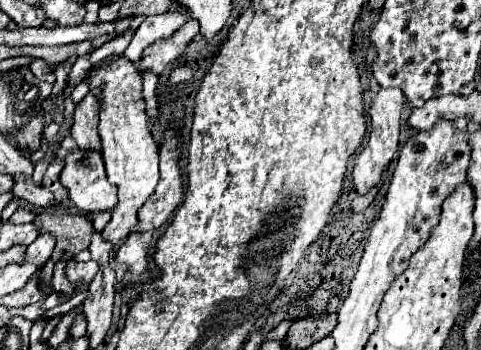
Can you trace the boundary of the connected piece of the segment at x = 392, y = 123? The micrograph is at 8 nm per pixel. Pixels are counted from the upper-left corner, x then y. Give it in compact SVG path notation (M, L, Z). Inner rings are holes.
M380 89L380 93L372 99L370 105L370 135L368 135L368 149L362 149L356 155L356 165L352 171L354 189L358 195L368 193L372 187L376 187L382 179L382 173L386 165L394 159L398 145L400 145L400 123L402 123L402 105L404 95L400 89Z

